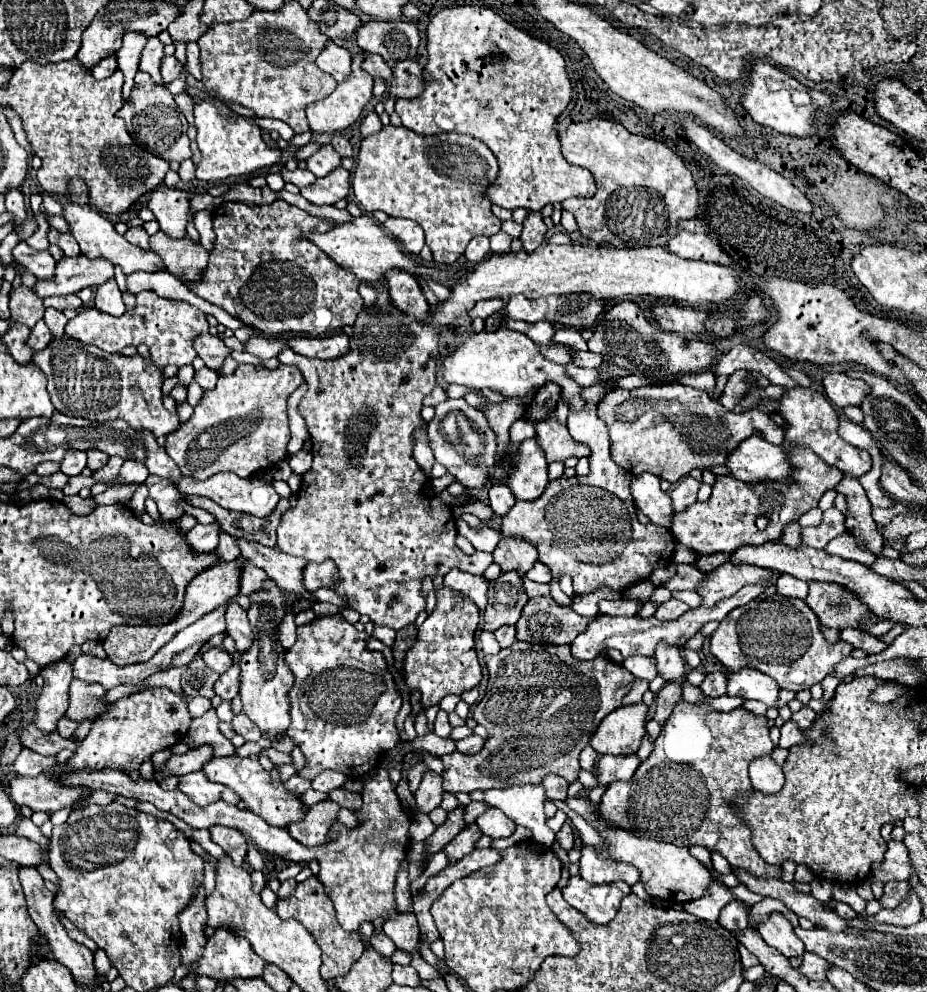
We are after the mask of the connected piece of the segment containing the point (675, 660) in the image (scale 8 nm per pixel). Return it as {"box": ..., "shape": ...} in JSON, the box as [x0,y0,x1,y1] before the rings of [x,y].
{"box":[655,644,687,682],"shape":[[[659,644],[655,650],[655,666],[661,678],[665,678],[665,682],[673,682],[673,680],[681,680],[685,676],[687,664],[679,654],[679,648],[675,646],[667,646],[667,644]]]}

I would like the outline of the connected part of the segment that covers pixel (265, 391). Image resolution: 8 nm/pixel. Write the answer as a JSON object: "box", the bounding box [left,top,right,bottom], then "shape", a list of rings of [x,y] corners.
{"box":[167,364,303,480],"shape":[[[239,364],[239,368],[225,376],[221,374],[215,390],[205,392],[201,402],[195,406],[189,422],[181,424],[175,432],[167,436],[167,452],[179,464],[185,476],[205,480],[217,472],[235,472],[241,478],[251,478],[265,470],[275,468],[275,464],[287,458],[289,442],[289,418],[287,418],[287,398],[303,382],[303,374],[295,366],[279,366],[277,370],[267,370],[261,366]]]}

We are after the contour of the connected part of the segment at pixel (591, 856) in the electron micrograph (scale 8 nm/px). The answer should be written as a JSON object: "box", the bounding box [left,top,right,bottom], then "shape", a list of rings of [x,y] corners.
{"box":[581,846,639,886],"shape":[[[593,846],[581,848],[581,876],[593,884],[609,884],[615,880],[623,880],[629,886],[639,882],[639,872],[631,864],[613,864],[613,860],[601,860]]]}

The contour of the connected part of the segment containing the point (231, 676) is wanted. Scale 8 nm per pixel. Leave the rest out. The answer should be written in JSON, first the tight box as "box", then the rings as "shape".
{"box":[215,662,239,700],"shape":[[[235,662],[225,674],[219,676],[219,680],[215,682],[215,694],[219,694],[223,700],[231,700],[233,696],[237,696],[237,688],[239,688],[239,664]]]}

